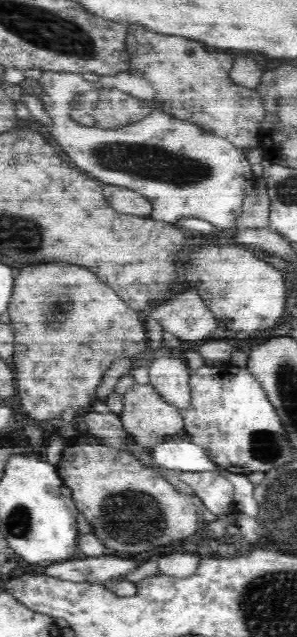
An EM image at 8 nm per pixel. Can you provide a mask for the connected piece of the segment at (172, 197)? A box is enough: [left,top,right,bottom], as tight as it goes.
[33,71,256,229]

